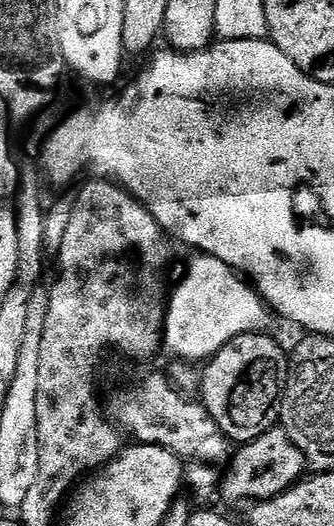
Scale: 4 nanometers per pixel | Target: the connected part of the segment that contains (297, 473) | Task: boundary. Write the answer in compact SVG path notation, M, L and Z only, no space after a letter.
M274 428L266 432L263 436L259 436L253 442L244 443L240 447L241 450L232 457L228 463L227 469L224 471L223 481L219 486L219 494L223 499L226 498L229 502L249 502L248 504L256 504L265 502L269 498L278 498L284 494L290 486L302 481L303 475L307 470L307 463L301 449L295 445L289 431L284 428Z

